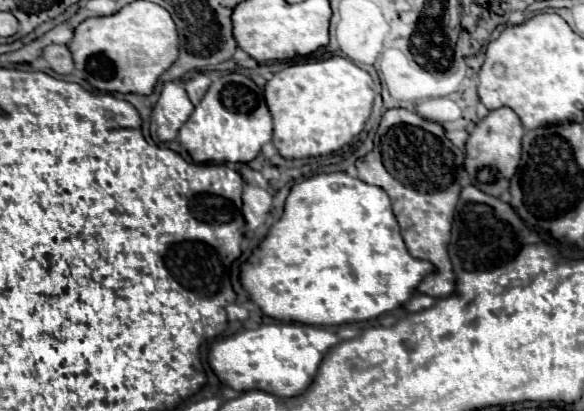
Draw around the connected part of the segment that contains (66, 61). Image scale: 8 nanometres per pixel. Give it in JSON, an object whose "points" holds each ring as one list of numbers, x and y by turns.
{"points":[[51,44,43,50,43,58,49,62,51,70,57,74,71,74,73,72,73,60,67,46]]}

